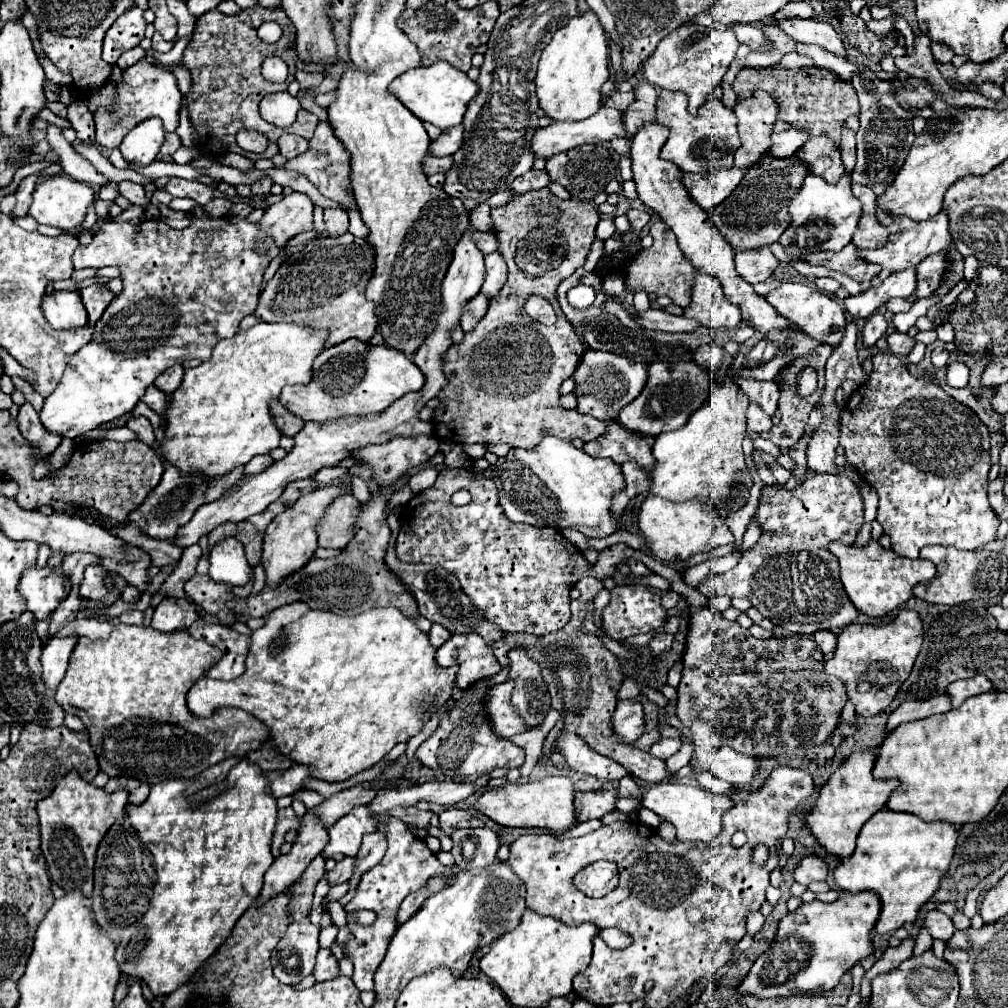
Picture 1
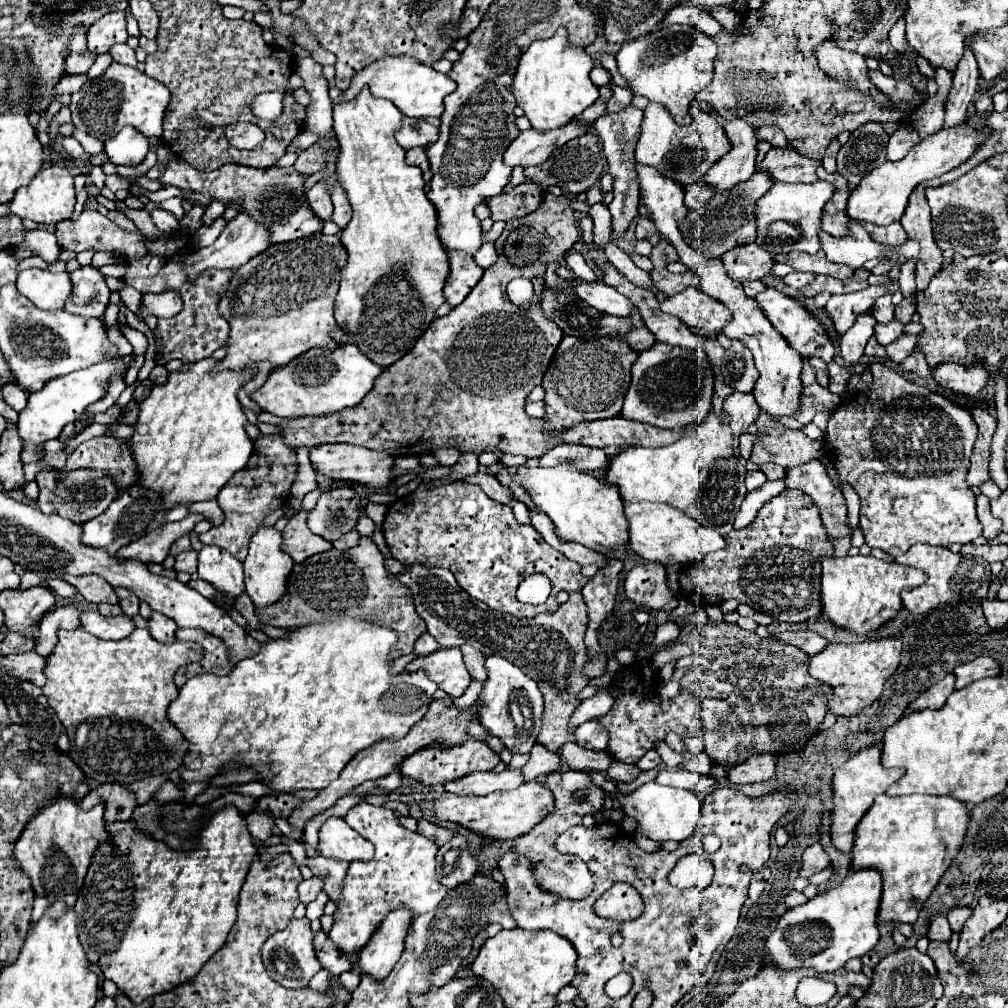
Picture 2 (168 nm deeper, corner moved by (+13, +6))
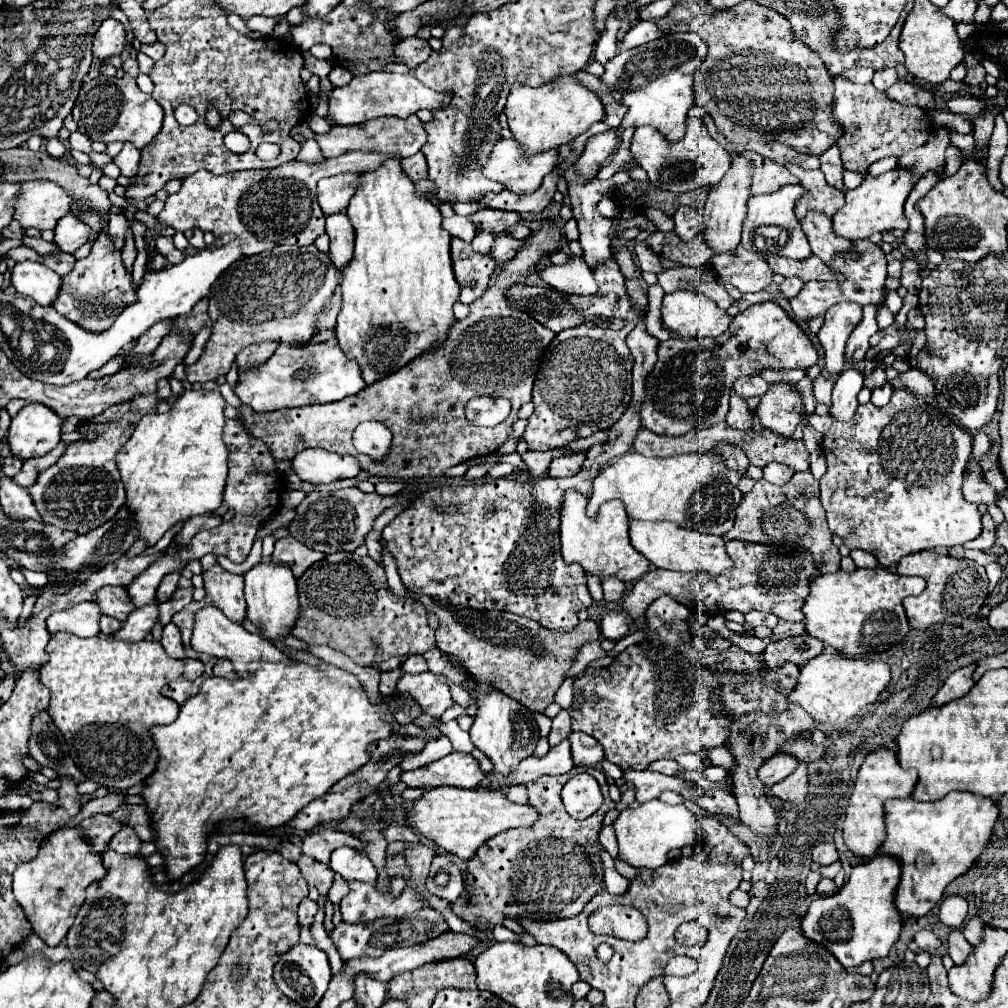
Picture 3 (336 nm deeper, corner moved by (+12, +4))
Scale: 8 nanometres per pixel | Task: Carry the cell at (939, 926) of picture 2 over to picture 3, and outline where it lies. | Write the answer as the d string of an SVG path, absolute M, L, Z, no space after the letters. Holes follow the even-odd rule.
M958 929L950 931L946 947L948 947L948 955L954 959L954 963L962 963L966 959L966 953L972 951L972 945L964 939L964 935Z

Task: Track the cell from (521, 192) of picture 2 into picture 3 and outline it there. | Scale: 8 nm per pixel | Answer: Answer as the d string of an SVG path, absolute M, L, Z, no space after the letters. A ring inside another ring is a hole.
M482 209L476 215L470 217L482 231L492 231L492 233L502 233L514 227L520 221L518 213L508 213L502 209Z

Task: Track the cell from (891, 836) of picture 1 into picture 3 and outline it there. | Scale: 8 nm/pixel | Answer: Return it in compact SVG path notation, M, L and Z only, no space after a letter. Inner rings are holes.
M954 791L936 803L916 803L914 799L888 799L884 803L886 837L880 855L898 859L902 875L894 905L902 915L922 917L940 899L950 881L964 875L982 855L996 821L998 807L992 799L966 791Z

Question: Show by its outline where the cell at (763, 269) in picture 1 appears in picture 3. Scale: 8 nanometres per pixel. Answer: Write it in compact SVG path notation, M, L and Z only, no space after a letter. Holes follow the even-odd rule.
M742 243L736 247L736 253L714 255L712 267L724 281L732 283L742 293L756 293L766 289L774 275L766 259L754 251L744 249Z

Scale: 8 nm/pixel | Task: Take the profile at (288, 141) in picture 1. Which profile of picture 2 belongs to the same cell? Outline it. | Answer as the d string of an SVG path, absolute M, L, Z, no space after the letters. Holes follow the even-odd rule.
M301 131L301 133L293 139L293 143L295 143L299 149L307 149L307 147L311 147L313 143L317 143L317 137L319 137L319 135L315 135L315 133L311 133L311 131Z

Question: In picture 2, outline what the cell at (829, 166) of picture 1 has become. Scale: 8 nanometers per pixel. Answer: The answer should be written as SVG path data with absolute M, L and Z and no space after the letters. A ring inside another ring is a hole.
M773 147L757 165L757 171L767 171L769 177L779 183L813 183L817 181L815 169L819 165L819 161L803 157L791 147Z

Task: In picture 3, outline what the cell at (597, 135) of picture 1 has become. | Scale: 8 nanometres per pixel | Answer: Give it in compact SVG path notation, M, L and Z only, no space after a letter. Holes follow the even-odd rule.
M500 139L484 165L484 175L500 181L510 191L532 193L540 187L542 179L554 169L556 163L558 149L524 157L524 149L520 149L516 139Z

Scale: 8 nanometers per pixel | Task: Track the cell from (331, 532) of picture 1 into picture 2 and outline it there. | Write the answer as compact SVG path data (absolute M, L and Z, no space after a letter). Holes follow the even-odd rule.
M299 511L295 517L289 519L287 527L281 531L283 535L283 551L287 555L291 555L291 559L295 563L303 563L305 559L309 559L311 555L323 553L331 550L332 544L319 535L313 535L309 531L309 527L305 527L307 519L307 511Z

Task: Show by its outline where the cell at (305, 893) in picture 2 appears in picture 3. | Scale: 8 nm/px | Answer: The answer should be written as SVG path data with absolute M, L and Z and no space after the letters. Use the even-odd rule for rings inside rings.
M304 899L300 905L298 905L298 921L300 921L300 925L306 925L306 927L310 927L310 923L312 923L312 917L314 917L314 913L318 911L318 905L316 905L316 901L312 901L312 899Z

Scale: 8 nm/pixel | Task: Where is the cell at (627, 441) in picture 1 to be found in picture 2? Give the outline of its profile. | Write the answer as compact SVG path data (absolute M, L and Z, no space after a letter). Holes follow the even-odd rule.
M561 443L547 455L539 457L539 467L555 467L557 463L575 463L581 471L595 471L607 467L607 461L619 453L619 447L607 447L607 449L595 449L587 445L569 445Z

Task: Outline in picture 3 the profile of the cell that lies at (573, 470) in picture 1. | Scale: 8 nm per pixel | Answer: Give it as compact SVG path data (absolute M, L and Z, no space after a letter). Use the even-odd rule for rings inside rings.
M568 491L562 497L560 505L560 545L562 545L562 557L566 563L580 563L586 573L596 577L616 575L622 581L634 581L640 575L648 571L648 561L644 555L640 555L632 545L628 537L628 515L620 501L612 499L606 501L596 517L586 515L586 503L588 499L582 493Z

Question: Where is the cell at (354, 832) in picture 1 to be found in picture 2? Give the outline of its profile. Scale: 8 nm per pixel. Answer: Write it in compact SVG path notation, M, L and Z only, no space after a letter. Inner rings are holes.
M331 817L319 831L319 853L339 861L371 861L373 845L353 831L343 817Z

